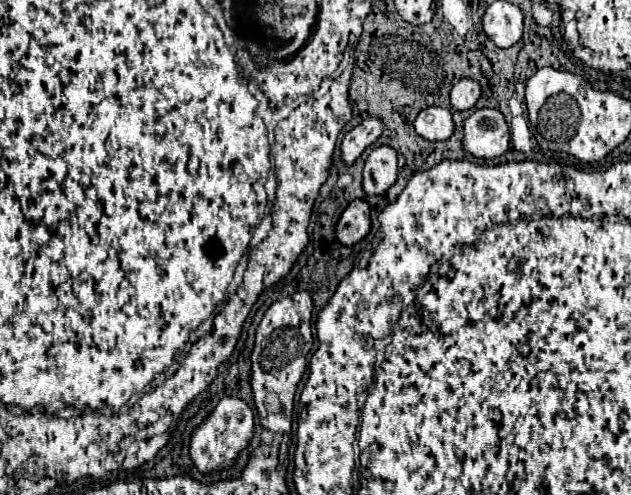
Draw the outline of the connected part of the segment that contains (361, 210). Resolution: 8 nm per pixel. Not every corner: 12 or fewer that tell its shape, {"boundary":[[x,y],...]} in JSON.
{"boundary":[[353,200],[339,218],[337,238],[357,244],[371,230],[371,206]]}

